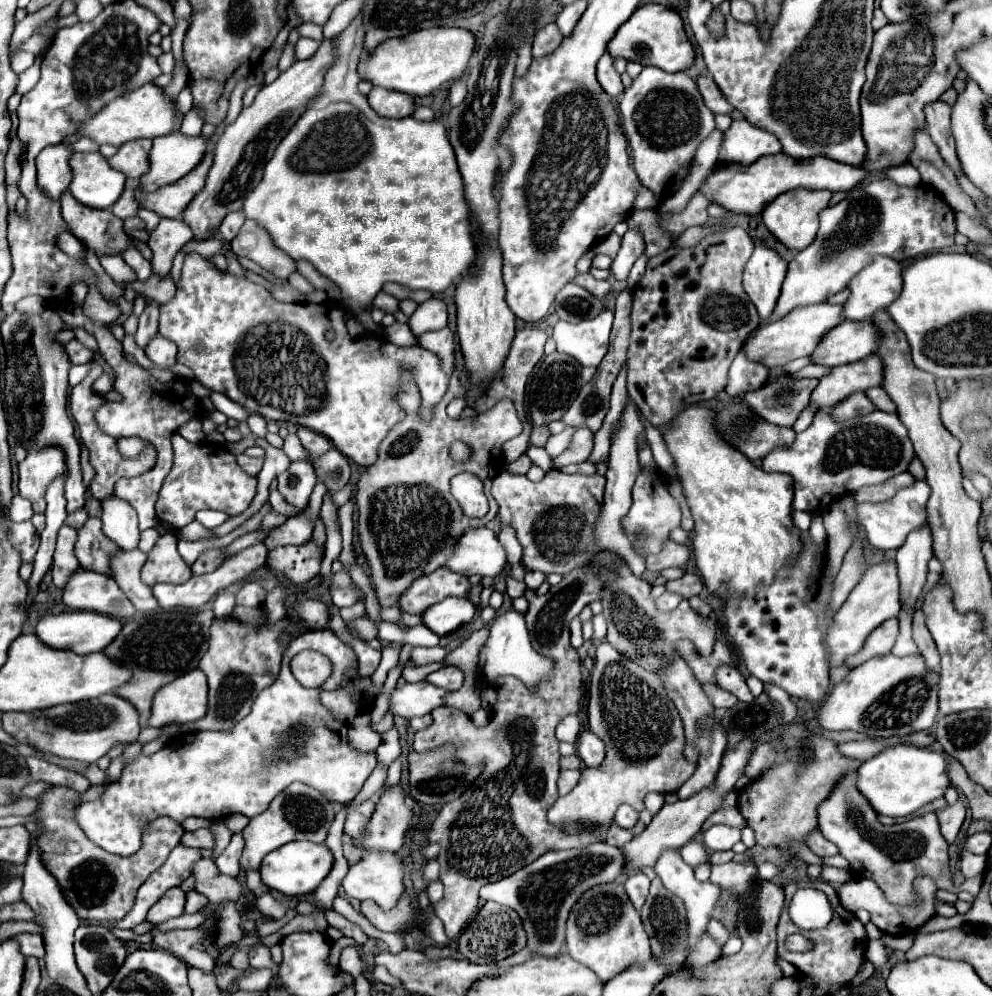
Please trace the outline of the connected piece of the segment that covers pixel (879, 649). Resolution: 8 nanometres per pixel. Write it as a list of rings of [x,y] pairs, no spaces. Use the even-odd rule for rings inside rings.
[[[888,619],[884,621],[876,631],[872,631],[872,635],[868,637],[868,643],[864,643],[864,651],[860,651],[860,655],[852,655],[852,659],[848,659],[848,667],[856,667],[862,665],[864,661],[872,659],[874,655],[882,655],[882,653],[890,653],[890,649],[894,647],[896,639],[898,639],[898,619]]]

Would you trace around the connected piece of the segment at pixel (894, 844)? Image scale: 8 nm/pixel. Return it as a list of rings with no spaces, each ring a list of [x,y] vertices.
[[[856,773],[846,775],[832,791],[832,795],[818,809],[818,829],[826,839],[838,845],[840,855],[846,857],[854,871],[864,871],[884,891],[894,905],[914,907],[920,903],[912,881],[918,875],[932,875],[946,891],[954,891],[952,873],[948,867],[948,843],[940,835],[936,813],[924,813],[906,823],[892,827],[880,825],[876,813],[856,791]]]

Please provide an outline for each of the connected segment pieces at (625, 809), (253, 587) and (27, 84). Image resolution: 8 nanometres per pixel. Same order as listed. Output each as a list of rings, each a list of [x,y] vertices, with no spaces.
[[[622,805],[622,807],[616,811],[614,823],[618,823],[620,827],[634,827],[634,825],[636,825],[636,819],[638,819],[638,813],[636,813],[632,807]]]
[[[248,581],[236,593],[236,605],[244,607],[264,607],[264,599],[266,599],[266,589],[262,589],[262,585],[256,581]]]
[[[46,49],[38,55],[36,63],[34,63],[30,69],[26,69],[24,73],[18,75],[18,87],[16,87],[16,93],[18,93],[18,95],[24,95],[24,93],[26,93],[26,91],[28,91],[28,89],[30,89],[30,87],[40,79],[40,65],[45,52]]]

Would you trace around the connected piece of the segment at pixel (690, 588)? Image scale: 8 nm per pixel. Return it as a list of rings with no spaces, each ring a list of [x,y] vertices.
[[[684,573],[684,577],[676,579],[676,581],[666,581],[666,591],[672,591],[676,595],[680,595],[682,599],[690,599],[696,597],[702,591],[702,579],[694,573]]]

